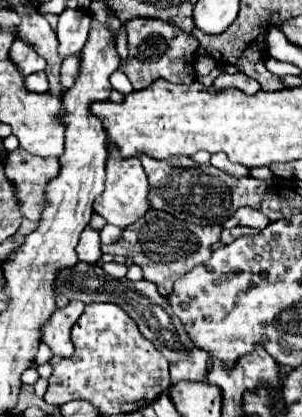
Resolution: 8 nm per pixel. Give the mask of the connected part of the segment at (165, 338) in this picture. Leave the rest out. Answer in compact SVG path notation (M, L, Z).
M77 262L73 268L57 274L55 292L65 294L69 300L81 300L85 304L91 304L91 302L119 304L135 320L141 334L147 340L151 340L163 356L167 356L167 360L171 364L171 384L177 384L181 380L203 380L205 378L209 356L203 350L197 350L191 346L191 340L183 332L179 318L171 314L171 306L167 304L167 298L161 296L151 282L147 282L147 280L131 282L127 278L115 280L113 276L107 276L103 272L103 268L97 268L95 264Z

